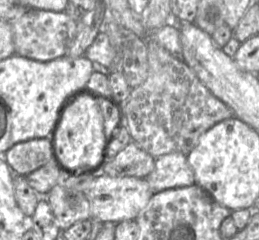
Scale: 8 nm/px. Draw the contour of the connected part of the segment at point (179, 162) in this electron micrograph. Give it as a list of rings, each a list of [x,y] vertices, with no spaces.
[[[172,152],[155,158],[154,170],[145,178],[153,193],[195,184],[187,155]]]

